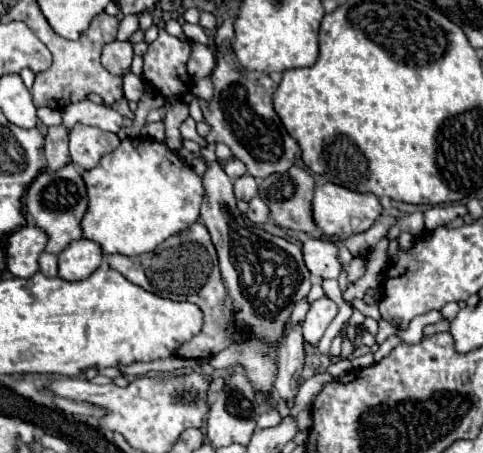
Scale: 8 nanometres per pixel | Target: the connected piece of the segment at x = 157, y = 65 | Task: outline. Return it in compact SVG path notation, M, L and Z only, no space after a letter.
M160 29L158 39L150 43L142 57L142 79L164 99L190 93L192 79L186 71L190 51L190 41L180 41L178 37L166 33L166 29Z

